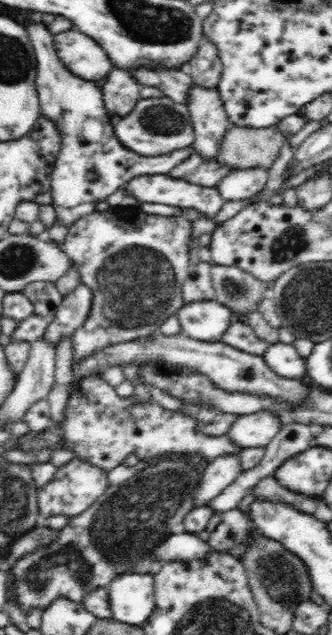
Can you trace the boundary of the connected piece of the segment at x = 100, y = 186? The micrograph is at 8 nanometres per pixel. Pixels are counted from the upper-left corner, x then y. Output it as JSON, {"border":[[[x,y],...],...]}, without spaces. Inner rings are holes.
{"border":[[[32,24],[32,26],[28,26],[28,36],[30,36],[32,46],[36,50],[36,62],[38,62],[35,85],[39,94],[41,115],[54,121],[60,129],[62,140],[62,147],[51,172],[51,205],[56,212],[57,222],[69,227],[78,217],[93,212],[98,202],[106,201],[110,194],[114,194],[132,178],[149,173],[169,174],[174,167],[178,167],[184,159],[195,152],[193,146],[188,146],[188,148],[172,150],[172,152],[160,156],[149,157],[138,155],[121,146],[120,142],[116,140],[116,135],[113,134],[114,125],[111,122],[111,114],[104,105],[102,89],[96,85],[95,81],[84,80],[72,74],[68,67],[62,64],[59,56],[56,56],[56,50],[54,50],[54,40],[52,40],[54,36],[48,32],[48,28],[44,28],[42,24]]]}

